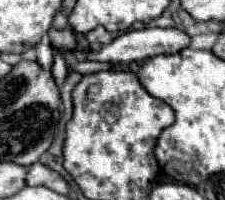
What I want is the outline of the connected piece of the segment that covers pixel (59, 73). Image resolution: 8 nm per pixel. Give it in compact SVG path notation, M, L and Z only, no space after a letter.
M55 54L53 60L55 60L55 62L53 62L53 66L51 66L51 74L53 74L53 78L55 78L55 84L61 86L61 84L65 82L65 76L67 76L67 62L65 62L65 58L63 58L61 54Z

